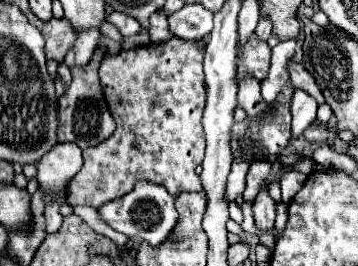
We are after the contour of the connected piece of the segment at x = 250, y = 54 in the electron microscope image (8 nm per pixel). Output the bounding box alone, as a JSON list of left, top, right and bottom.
[237,37,271,81]

